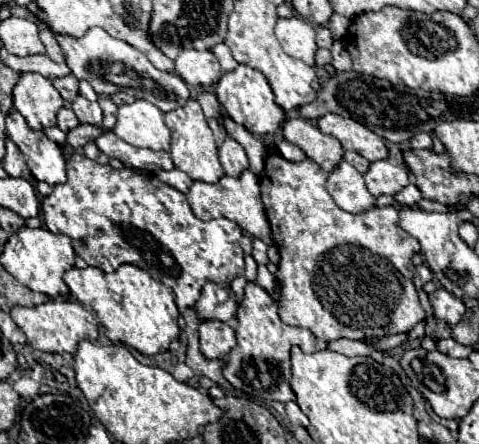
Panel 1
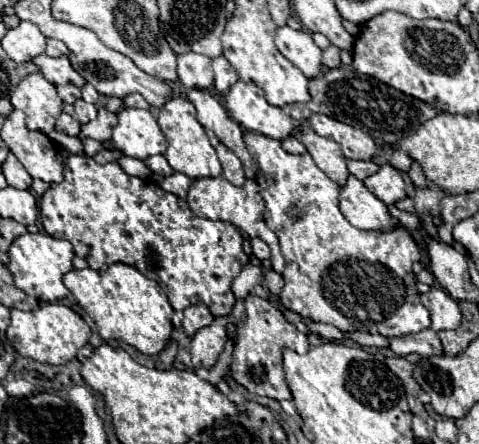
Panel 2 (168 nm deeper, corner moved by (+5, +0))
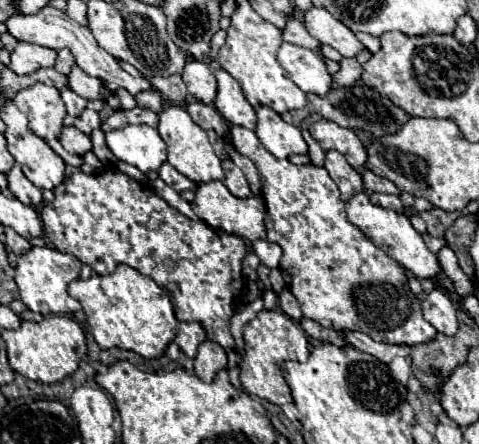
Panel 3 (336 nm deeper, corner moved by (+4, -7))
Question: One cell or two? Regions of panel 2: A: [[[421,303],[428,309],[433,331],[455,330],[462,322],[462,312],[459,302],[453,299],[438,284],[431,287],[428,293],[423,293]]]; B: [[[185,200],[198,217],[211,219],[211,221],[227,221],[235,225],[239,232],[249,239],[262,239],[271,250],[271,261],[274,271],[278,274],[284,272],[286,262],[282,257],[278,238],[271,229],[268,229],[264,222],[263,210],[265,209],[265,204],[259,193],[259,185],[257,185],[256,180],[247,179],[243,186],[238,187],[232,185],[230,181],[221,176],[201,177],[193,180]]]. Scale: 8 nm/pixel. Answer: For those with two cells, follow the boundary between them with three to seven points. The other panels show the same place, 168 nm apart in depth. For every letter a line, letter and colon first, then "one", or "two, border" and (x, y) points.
A: one
B: one

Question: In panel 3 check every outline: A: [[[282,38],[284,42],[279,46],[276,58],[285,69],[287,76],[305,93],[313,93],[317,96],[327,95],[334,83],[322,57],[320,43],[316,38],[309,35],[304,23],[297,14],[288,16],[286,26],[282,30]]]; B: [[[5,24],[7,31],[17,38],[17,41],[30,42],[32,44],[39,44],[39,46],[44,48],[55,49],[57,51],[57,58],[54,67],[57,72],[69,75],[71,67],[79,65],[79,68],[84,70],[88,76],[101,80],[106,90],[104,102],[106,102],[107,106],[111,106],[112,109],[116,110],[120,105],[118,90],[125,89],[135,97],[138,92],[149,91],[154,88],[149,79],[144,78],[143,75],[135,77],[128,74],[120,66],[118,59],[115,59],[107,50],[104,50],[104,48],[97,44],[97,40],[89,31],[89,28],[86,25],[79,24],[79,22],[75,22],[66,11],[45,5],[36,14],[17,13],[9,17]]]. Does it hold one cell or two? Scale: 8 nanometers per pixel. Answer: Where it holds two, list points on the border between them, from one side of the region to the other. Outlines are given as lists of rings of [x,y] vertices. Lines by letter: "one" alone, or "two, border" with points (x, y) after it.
A: two, border (284, 42), (289, 41), (296, 45), (313, 49), (321, 56)
B: two, border (57, 51), (60, 48), (66, 47), (72, 53), (76, 64)

